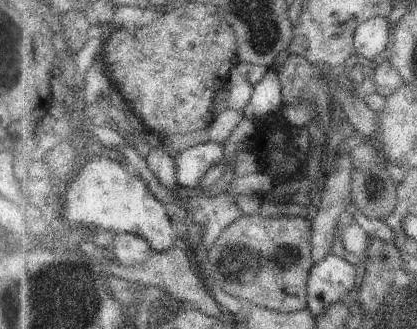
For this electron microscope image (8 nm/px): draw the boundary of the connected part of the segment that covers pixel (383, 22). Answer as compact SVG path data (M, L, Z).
M377 17L367 21L359 27L356 34L357 55L365 63L369 59L375 60L389 47L389 35L391 35L391 21L387 17Z

